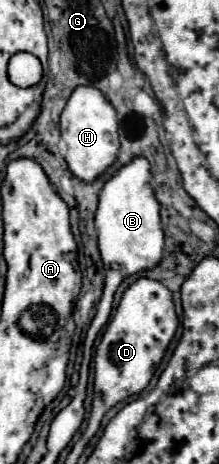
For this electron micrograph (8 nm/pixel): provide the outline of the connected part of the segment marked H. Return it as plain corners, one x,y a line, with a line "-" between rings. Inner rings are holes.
77,87
69,97
61,113
61,139
67,145
65,161
69,171
85,181
95,181
107,167
111,167
119,153
119,135
117,135
117,113
107,101
107,97
95,87

